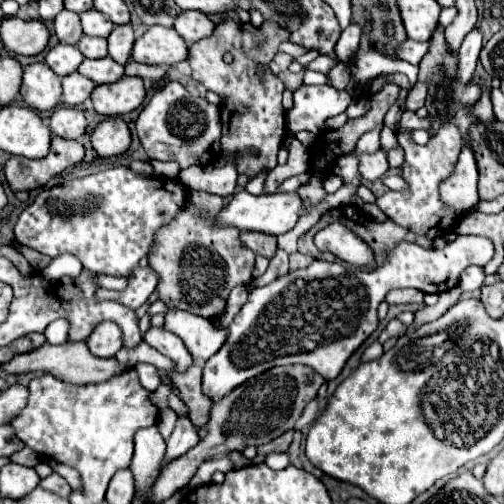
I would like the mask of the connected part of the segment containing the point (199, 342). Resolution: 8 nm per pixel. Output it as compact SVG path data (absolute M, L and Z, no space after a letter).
M160 300L152 303L148 310L164 314L164 328L180 336L196 360L208 360L226 340L226 330L214 328L212 322L202 316L184 310L170 310Z

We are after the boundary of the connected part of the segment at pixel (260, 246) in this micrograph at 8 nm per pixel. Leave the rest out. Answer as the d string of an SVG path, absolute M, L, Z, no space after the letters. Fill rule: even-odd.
M240 232L240 240L254 252L266 258L272 258L276 252L276 238L270 234L254 234L254 232Z

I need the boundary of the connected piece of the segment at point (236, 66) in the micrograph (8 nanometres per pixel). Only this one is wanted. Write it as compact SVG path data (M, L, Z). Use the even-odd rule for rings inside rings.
M232 20L228 22L222 22L216 26L214 34L210 38L204 38L204 40L198 40L196 44L190 46L190 66L192 66L192 78L200 84L204 84L206 90L210 92L216 92L222 102L220 102L220 122L222 122L222 138L220 138L220 144L222 144L222 152L220 152L220 158L218 158L218 164L224 164L226 158L234 158L236 160L236 170L238 174L246 174L248 178L254 178L258 172L262 170L272 170L276 166L276 156L278 156L278 150L284 142L284 136L288 134L286 132L286 112L282 108L282 96L285 91L285 86L278 78L270 72L270 60L274 58L274 54L278 52L278 44L288 40L286 38L286 32L280 28L280 32L276 32L276 26L274 22L264 21L264 26L260 30L256 30L252 24L236 24ZM224 52L230 52L234 56L234 62L232 64L226 64L222 60ZM252 148L258 148L258 156L252 156L248 150Z

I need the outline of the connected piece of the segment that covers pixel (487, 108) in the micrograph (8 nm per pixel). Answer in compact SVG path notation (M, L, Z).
M486 90L482 98L476 102L472 114L478 118L478 122L492 122L492 118L496 118L492 110L492 102L490 102L490 90Z

